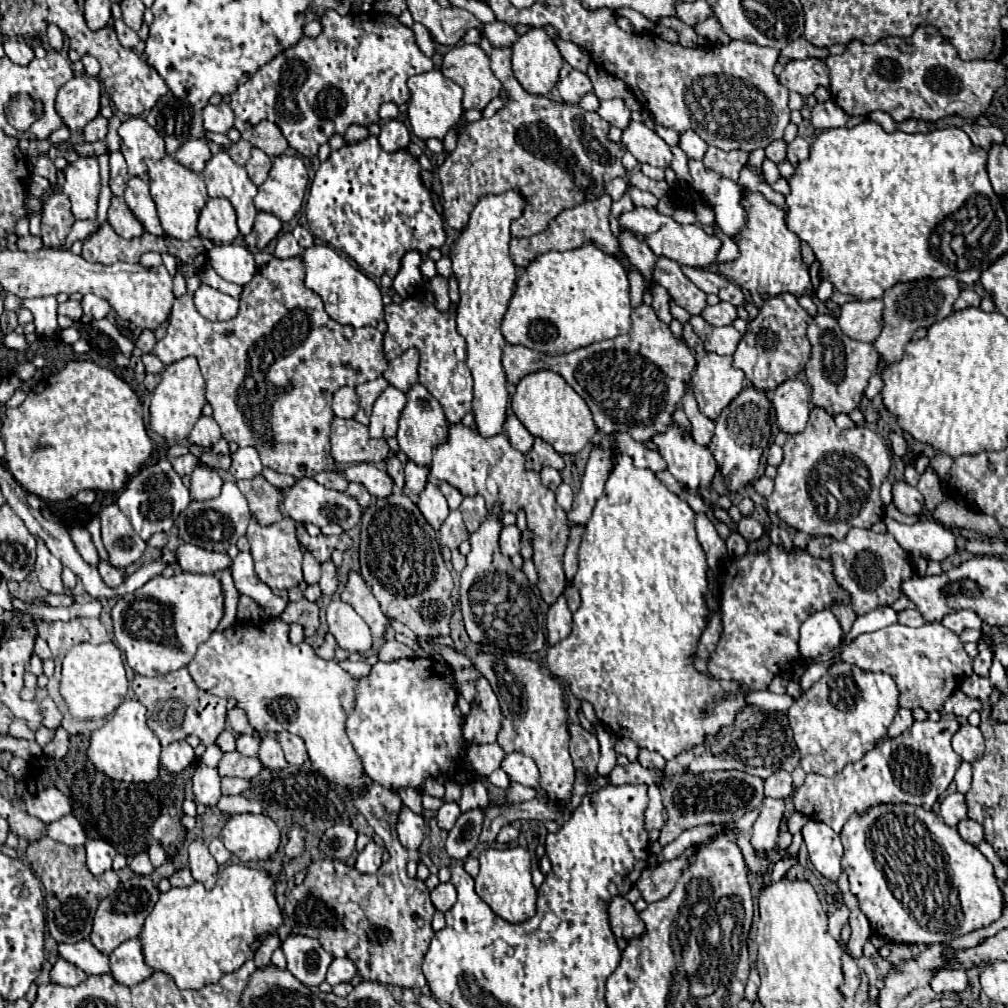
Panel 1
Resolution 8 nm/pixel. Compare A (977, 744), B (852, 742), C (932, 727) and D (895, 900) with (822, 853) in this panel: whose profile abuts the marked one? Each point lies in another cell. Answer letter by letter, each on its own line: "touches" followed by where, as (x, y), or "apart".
A: apart
B: apart
C: touches (825, 823)
D: touches (843, 851)

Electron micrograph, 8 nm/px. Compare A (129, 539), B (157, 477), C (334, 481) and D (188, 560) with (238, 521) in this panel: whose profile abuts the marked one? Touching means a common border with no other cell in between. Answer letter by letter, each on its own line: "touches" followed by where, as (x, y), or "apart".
A: apart
B: touches (183, 510)
C: apart
D: touches (204, 548)

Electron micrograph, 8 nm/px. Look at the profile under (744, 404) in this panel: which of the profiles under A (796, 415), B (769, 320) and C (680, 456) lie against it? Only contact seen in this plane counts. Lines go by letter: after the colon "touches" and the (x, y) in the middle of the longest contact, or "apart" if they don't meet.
A: touches (769, 399)
B: touches (757, 388)
C: touches (714, 458)

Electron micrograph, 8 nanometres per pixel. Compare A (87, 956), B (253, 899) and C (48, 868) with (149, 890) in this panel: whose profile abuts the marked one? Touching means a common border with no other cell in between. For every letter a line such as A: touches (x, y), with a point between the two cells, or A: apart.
A: touches (98, 949)
B: touches (148, 913)
C: touches (96, 909)

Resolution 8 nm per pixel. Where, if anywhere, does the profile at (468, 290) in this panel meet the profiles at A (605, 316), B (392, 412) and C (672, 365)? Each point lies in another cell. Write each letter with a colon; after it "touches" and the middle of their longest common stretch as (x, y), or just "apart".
A: touches (506, 309)
B: apart
C: touches (502, 365)

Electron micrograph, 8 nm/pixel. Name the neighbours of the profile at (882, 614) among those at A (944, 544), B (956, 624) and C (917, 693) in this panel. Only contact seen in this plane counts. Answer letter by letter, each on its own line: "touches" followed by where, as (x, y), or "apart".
A: apart
B: apart
C: touches (868, 632)

